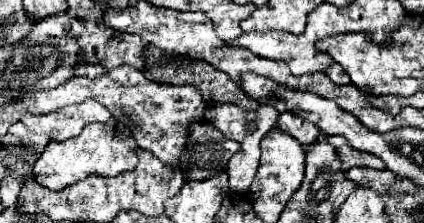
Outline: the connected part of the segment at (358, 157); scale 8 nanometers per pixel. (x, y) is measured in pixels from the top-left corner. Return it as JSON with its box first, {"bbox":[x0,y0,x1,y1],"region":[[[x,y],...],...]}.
{"bbox":[326,135,386,171],"region":[[[326,135],[326,141],[330,145],[334,145],[338,157],[342,161],[342,171],[348,171],[350,167],[356,167],[356,165],[364,165],[364,167],[372,167],[372,169],[386,169],[386,165],[382,165],[382,161],[378,161],[378,157],[350,149],[350,145],[338,135]]]}

